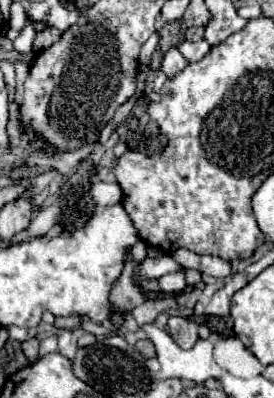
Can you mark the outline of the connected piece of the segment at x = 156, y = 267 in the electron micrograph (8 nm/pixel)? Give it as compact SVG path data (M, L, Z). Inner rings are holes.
M164 256L160 260L144 260L144 264L140 266L140 278L152 278L158 280L162 274L168 272L184 272L184 268L170 256Z

